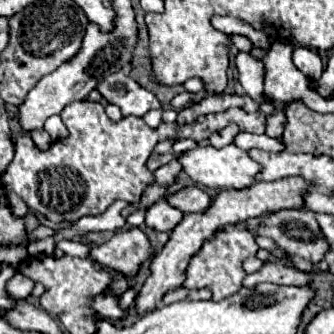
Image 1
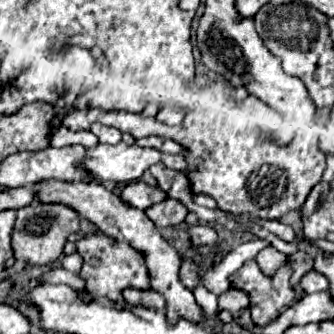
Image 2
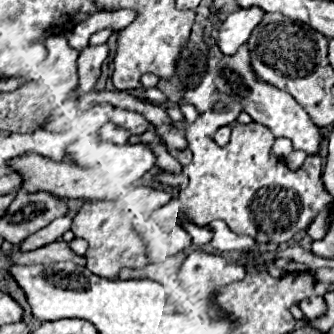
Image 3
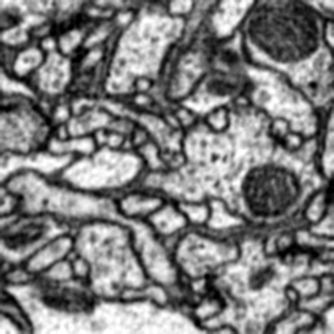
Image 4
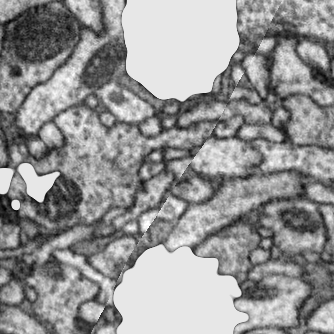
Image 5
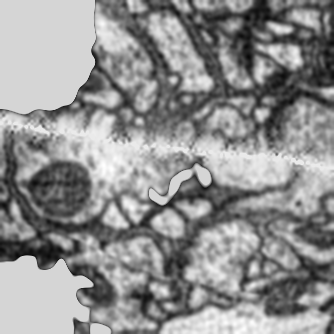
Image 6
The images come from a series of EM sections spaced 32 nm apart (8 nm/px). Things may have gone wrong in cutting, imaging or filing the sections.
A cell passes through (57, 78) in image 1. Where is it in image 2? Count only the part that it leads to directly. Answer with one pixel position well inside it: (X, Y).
(228, 44)

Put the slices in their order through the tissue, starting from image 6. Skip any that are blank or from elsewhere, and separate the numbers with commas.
6, 4, 3, 1, 5, 2

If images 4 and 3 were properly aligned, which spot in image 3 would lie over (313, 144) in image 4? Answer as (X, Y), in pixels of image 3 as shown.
(316, 164)

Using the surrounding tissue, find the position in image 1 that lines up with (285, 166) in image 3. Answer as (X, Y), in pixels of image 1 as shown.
(51, 146)

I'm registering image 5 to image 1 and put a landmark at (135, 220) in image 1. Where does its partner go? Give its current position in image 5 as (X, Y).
(130, 228)

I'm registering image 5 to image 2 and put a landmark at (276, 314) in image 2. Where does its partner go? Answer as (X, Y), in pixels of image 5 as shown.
(46, 324)

